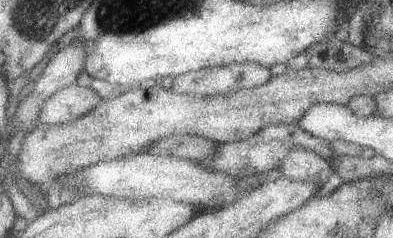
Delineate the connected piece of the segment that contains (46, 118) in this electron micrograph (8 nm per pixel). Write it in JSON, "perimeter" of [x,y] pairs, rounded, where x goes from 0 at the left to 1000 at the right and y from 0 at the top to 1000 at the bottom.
{"perimeter":[[[193,349],[148,378],[122,412],[102,504],[120,529],[163,525],[193,513],[204,492],[229,479],[262,429],[254,387],[237,366]]]}

